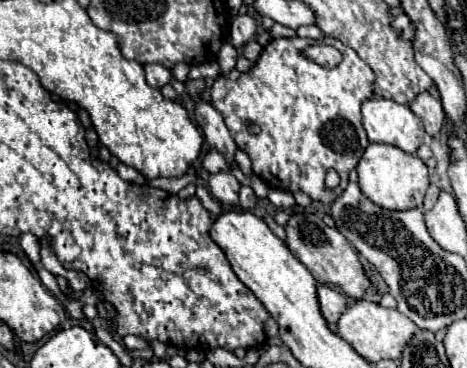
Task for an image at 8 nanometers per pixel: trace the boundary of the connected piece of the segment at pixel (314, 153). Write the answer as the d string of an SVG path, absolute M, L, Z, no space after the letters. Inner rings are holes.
M294 37L294 39L272 39L266 47L264 47L264 51L262 51L262 55L260 55L260 59L256 61L256 65L250 69L250 71L246 71L246 73L242 73L240 75L240 79L238 81L232 81L232 79L228 79L228 77L218 77L216 81L214 81L214 85L212 85L212 93L210 93L210 97L212 97L212 105L222 113L222 117L224 117L224 123L226 123L226 127L228 127L228 131L232 133L232 139L236 141L236 145L238 145L238 149L242 149L244 153L248 153L248 157L252 159L252 165L254 165L254 173L268 185L268 187L278 187L278 189L286 189L286 191L304 191L308 197L312 197L314 201L320 201L320 203L332 203L342 191L344 191L344 187L348 185L348 173L350 173L350 169L354 169L356 167L356 163L358 163L358 159L360 159L360 155L364 153L364 149L370 145L370 141L368 141L368 137L366 137L366 131L364 131L364 127L362 127L362 115L360 115L360 105L362 105L362 101L364 99L370 99L372 97L372 89L374 89L374 71L370 69L370 65L368 63L364 63L358 55L356 55L356 51L354 49L350 49L350 47L346 47L342 41L338 41L338 39L332 39L332 37L324 37L322 39L322 43L326 43L326 45L332 45L332 47L336 47L340 53L342 53L342 63L338 65L338 67L334 67L334 69L324 69L324 67L320 67L320 65L316 65L316 63L312 63L310 59L306 59L306 57L302 57L300 55L300 51L304 49L304 47L308 47L310 43L316 43L316 41L310 41L310 39L302 39L302 37ZM248 123L254 123L254 125L258 125L260 127L260 133L250 133L250 127L248 127ZM328 169L334 169L338 175L340 175L340 183L338 183L338 187L334 187L334 189L328 189L326 185L324 185L324 177L326 177L326 173L328 173Z

